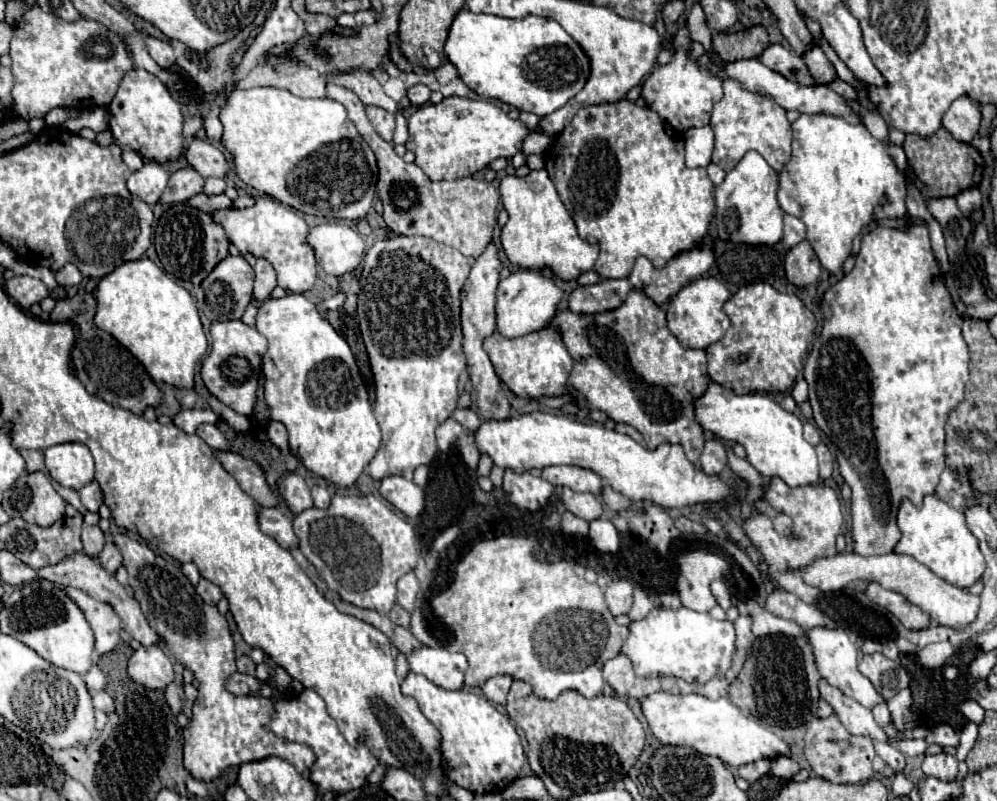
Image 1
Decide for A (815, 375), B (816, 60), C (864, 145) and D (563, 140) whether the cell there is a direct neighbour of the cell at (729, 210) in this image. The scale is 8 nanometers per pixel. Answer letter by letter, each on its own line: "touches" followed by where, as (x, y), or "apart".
A: apart
B: apart
C: touches (777, 195)
D: touches (715, 208)

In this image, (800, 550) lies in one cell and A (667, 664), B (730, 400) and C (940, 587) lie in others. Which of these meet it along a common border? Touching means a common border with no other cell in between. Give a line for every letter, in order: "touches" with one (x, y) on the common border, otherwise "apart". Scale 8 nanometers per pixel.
A: apart
B: touches (796, 486)
C: touches (809, 565)

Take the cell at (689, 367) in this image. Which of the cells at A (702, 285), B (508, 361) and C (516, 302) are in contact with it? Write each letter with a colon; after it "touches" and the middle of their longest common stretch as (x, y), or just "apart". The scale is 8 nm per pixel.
A: touches (676, 336)
B: touches (567, 352)
C: touches (553, 316)

